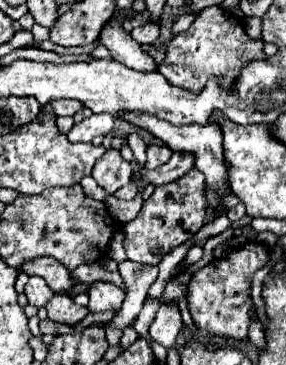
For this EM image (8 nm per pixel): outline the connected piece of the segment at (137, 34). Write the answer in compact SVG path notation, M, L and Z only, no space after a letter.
M146 23L146 25L138 27L138 29L132 29L130 35L132 35L132 39L138 41L140 45L152 45L152 43L158 39L158 35L160 35L160 25L156 25L156 23Z

